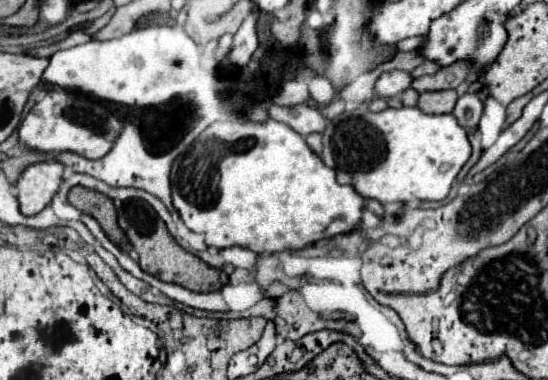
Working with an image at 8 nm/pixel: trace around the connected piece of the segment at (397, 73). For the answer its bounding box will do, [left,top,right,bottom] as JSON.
[375,70,413,98]

